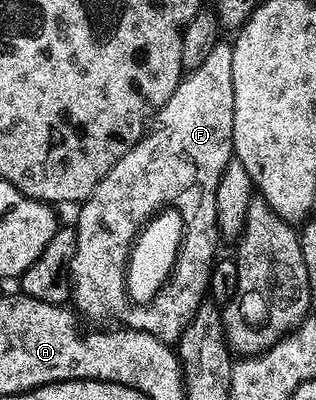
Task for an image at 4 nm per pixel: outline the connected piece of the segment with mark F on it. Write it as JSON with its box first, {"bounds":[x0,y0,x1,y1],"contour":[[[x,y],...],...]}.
{"bounds":[68,43,234,342],"contour":[[[231,43],[216,44],[214,50],[206,54],[206,62],[181,79],[176,93],[156,113],[154,124],[79,205],[80,213],[74,221],[76,249],[68,271],[72,278],[70,300],[73,305],[76,303],[75,311],[81,317],[120,320],[116,322],[151,332],[162,341],[176,342],[188,325],[185,320],[178,320],[180,308],[176,308],[172,300],[164,300],[164,308],[149,309],[148,302],[134,298],[130,270],[134,252],[148,228],[168,212],[182,212],[176,204],[176,190],[194,182],[220,180],[227,164],[234,159]]]}

